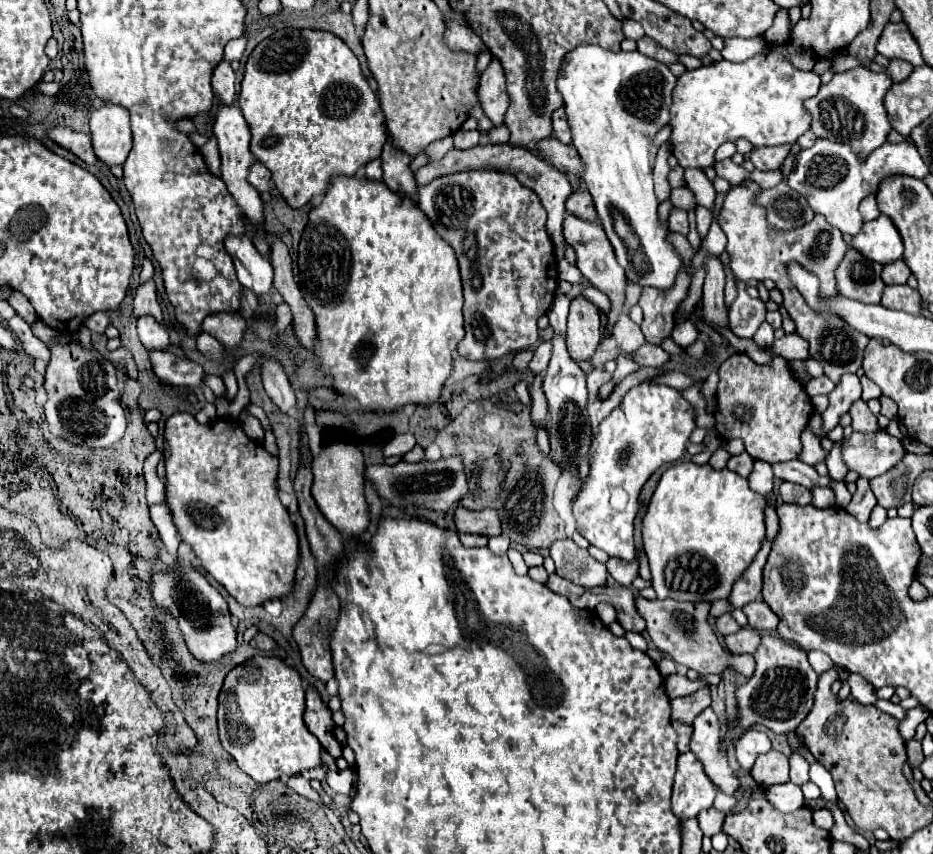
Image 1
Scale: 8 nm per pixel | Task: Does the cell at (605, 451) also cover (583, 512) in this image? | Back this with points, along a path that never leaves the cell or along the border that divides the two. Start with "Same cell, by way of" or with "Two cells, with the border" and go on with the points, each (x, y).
Same cell, by way of (599, 482)

